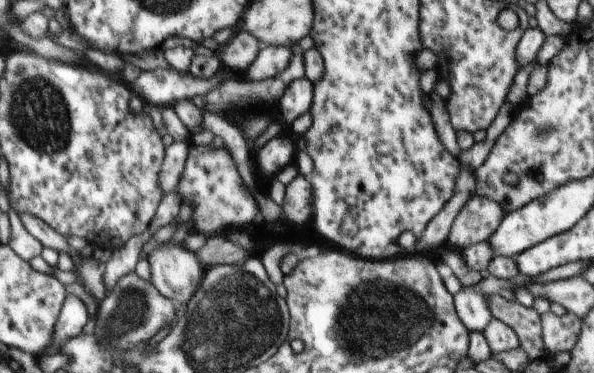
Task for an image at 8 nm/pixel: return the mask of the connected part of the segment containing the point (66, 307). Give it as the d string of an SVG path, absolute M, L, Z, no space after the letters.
M69 293L68 300L63 305L63 310L60 311L60 318L57 319L56 322L56 331L53 335L54 341L50 347L45 350L45 352L43 352L41 355L37 355L37 357L42 357L43 355L53 355L57 352L60 352L67 339L71 339L82 333L82 330L85 328L85 324L87 324L89 319L91 319L91 317L89 313L87 313L87 306L77 296Z

